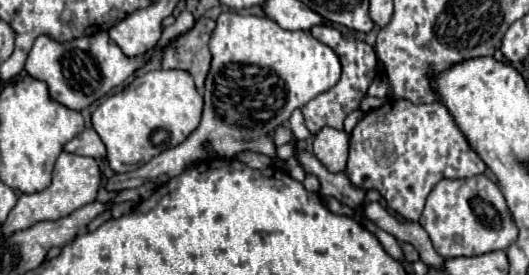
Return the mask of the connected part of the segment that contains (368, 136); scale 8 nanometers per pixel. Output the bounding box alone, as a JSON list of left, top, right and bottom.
[346,101,484,221]

